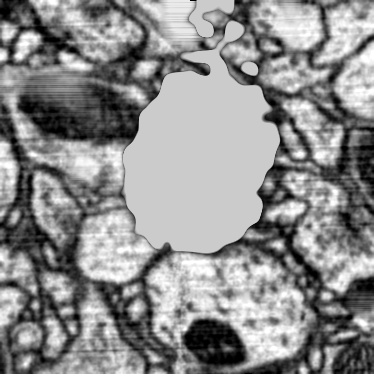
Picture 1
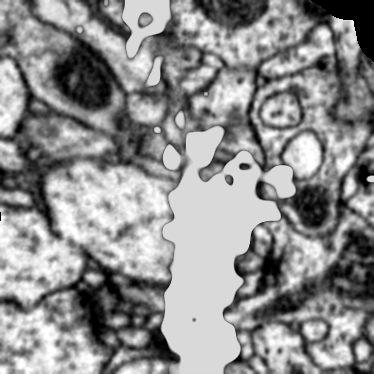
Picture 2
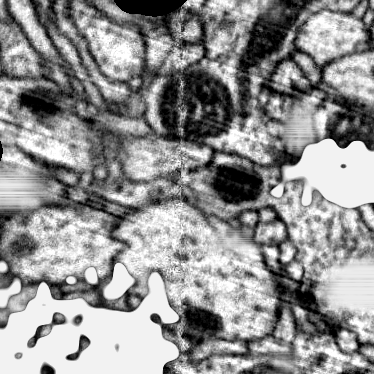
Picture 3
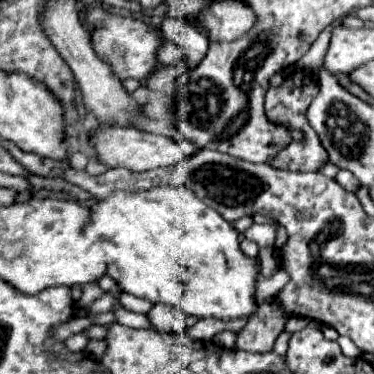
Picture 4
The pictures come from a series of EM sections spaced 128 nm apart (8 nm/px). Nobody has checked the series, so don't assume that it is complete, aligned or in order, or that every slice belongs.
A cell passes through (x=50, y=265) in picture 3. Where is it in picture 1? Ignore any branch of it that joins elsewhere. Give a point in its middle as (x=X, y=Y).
(x=114, y=248)

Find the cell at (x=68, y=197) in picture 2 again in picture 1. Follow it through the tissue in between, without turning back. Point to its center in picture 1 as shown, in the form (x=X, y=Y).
(x=231, y=313)

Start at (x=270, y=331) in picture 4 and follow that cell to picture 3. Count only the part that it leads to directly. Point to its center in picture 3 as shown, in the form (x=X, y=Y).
(x=266, y=347)

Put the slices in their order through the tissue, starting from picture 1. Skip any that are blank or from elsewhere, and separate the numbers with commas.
1, 3, 4, 2

